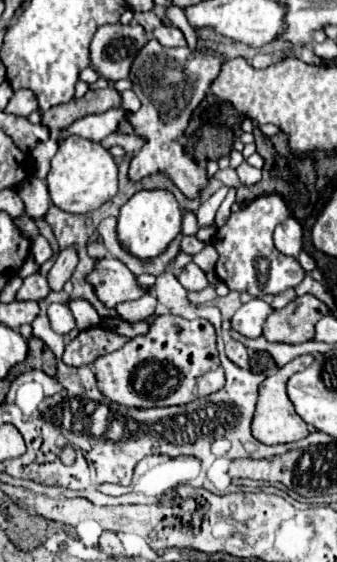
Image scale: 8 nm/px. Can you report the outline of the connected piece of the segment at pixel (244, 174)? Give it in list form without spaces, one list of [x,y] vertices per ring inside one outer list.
[[[243,162],[239,168],[237,168],[237,174],[239,174],[239,180],[243,184],[257,184],[261,180],[261,170],[249,166],[247,162]]]

